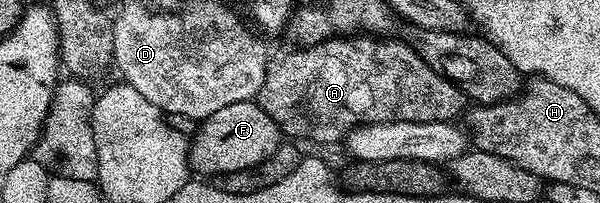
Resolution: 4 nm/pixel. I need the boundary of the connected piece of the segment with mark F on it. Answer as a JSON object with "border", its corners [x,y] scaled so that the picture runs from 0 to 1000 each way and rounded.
{"border":[[[427,493],[383,507],[382,522],[358,547],[355,576],[345,576],[333,601],[332,631],[318,675],[315,803],[323,857],[390,852],[438,803],[438,783],[453,764],[468,709],[472,709],[468,635]]]}

